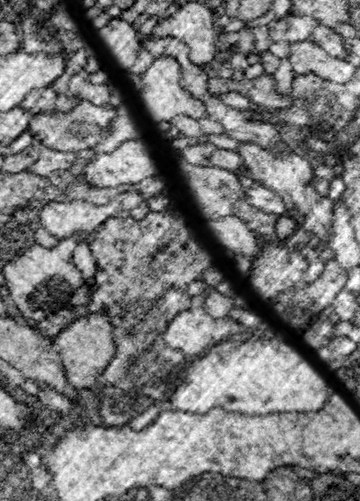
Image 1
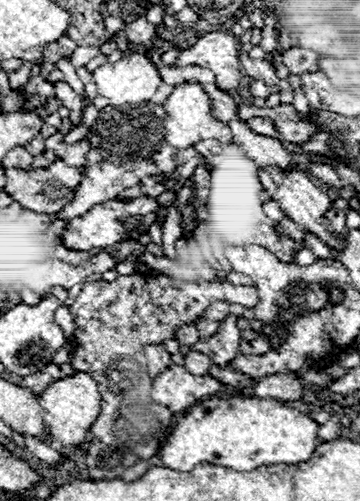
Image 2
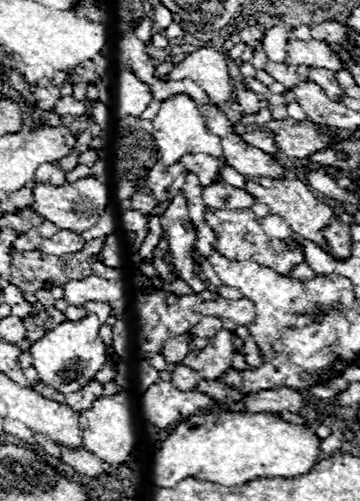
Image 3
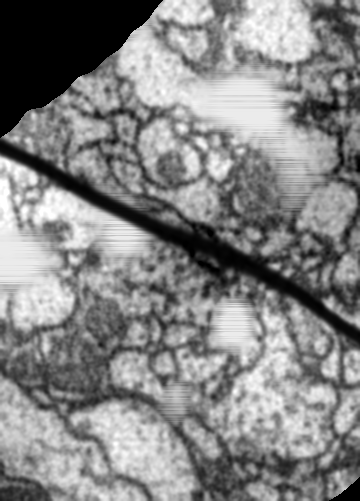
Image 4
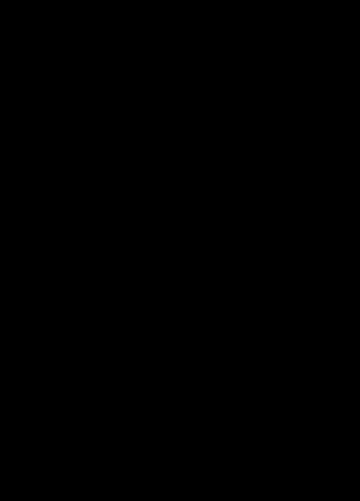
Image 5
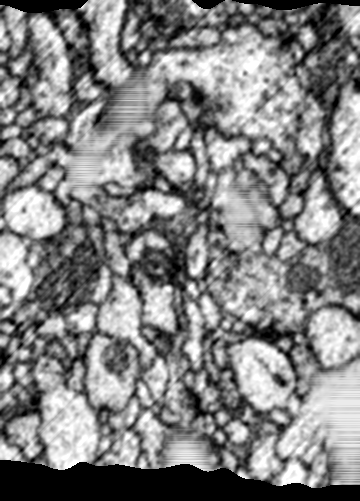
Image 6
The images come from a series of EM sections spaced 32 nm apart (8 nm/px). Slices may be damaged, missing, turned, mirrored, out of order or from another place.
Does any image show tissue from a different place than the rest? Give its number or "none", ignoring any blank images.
none

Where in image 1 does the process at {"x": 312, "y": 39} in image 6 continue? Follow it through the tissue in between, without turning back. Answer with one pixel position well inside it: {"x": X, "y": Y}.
{"x": 339, "y": 347}

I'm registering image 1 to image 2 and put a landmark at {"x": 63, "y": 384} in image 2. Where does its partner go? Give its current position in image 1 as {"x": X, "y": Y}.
{"x": 77, "y": 327}

